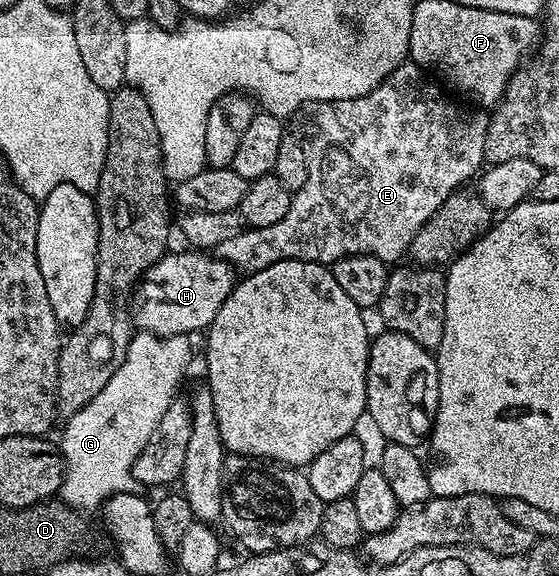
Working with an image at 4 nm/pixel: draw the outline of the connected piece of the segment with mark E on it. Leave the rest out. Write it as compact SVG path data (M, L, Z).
M405 61L401 65L397 65L397 69L393 69L393 73L389 73L389 77L385 77L383 83L361 97L346 99L345 101L308 103L306 107L300 107L297 112L297 120L299 119L297 135L302 140L305 157L309 161L309 177L305 181L305 185L301 190L292 194L289 213L285 213L285 217L281 217L281 221L264 227L252 227L244 230L242 235L233 237L233 241L225 241L225 245L217 248L218 258L227 260L232 267L243 273L260 271L277 261L285 261L286 259L300 259L310 263L330 265L346 255L372 255L385 264L398 264L402 260L399 258L404 258L407 255L407 247L413 241L415 234L421 229L421 225L425 225L425 221L429 221L429 217L433 217L433 213L437 213L437 209L454 191L460 190L466 184L463 183L466 179L472 178L471 180L474 180L480 174L485 163L483 150L485 149L485 137L487 136L488 112L483 109L466 111L465 108L458 107L438 87L440 84L434 78L431 78L432 80L427 78L431 77L418 63Z

